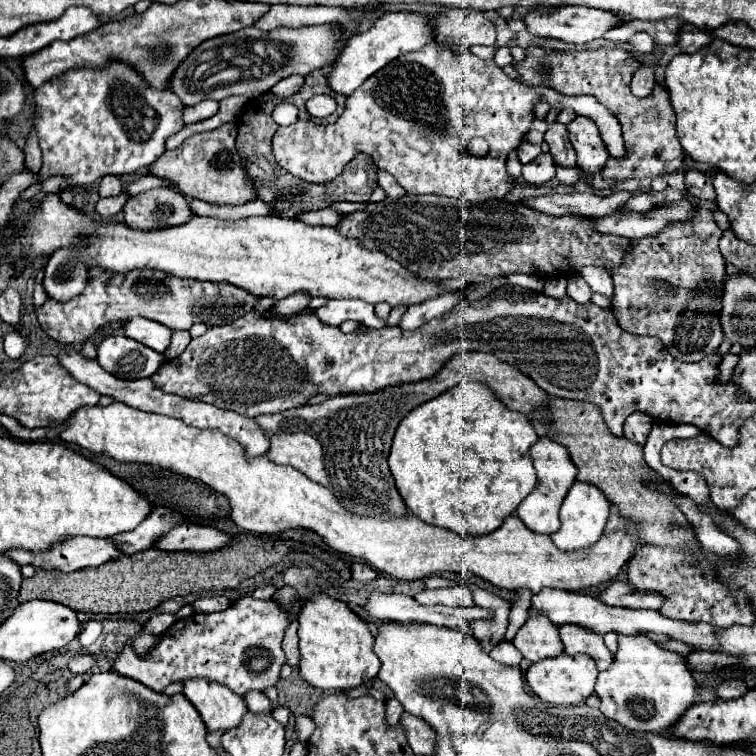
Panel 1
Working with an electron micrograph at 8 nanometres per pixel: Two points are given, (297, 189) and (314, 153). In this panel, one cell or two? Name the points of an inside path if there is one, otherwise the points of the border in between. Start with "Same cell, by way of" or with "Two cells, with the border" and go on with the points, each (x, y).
Two cells, with the border (279, 164), (287, 172), (305, 182), (326, 184), (332, 180)

